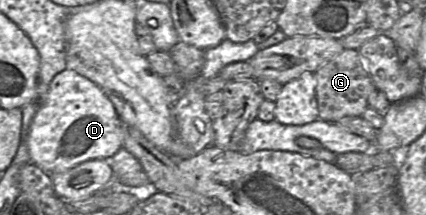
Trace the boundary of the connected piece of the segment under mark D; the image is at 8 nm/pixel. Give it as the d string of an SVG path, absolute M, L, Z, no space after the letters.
M65 69L51 81L46 97L32 120L27 145L31 162L52 175L69 170L88 160L109 160L123 147L123 140L124 123L112 101L94 82L73 70Z

